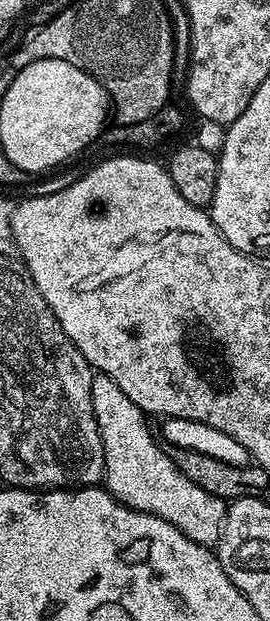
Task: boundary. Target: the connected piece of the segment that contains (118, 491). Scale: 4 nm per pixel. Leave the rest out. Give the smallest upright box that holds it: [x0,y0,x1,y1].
[91,374,226,549]

